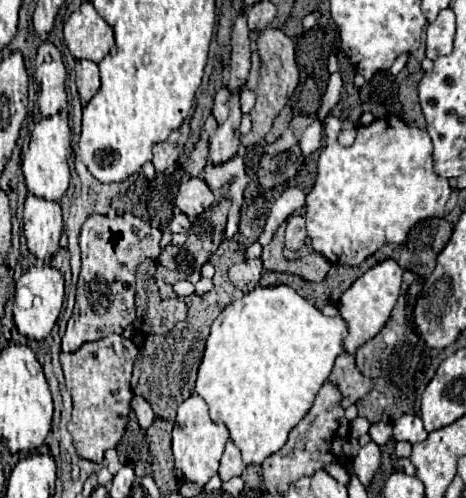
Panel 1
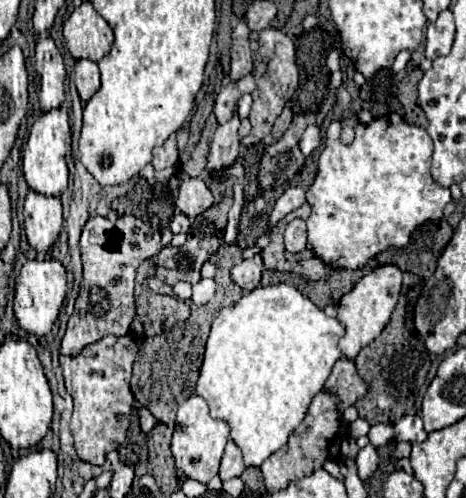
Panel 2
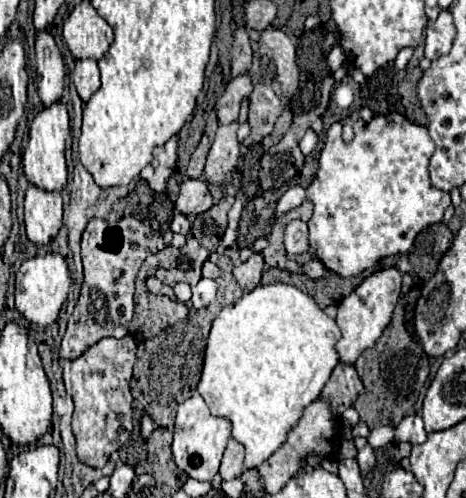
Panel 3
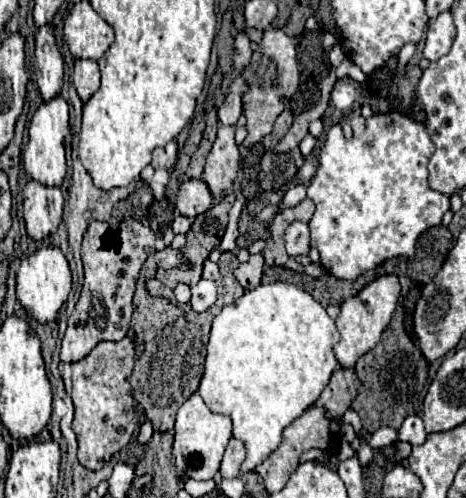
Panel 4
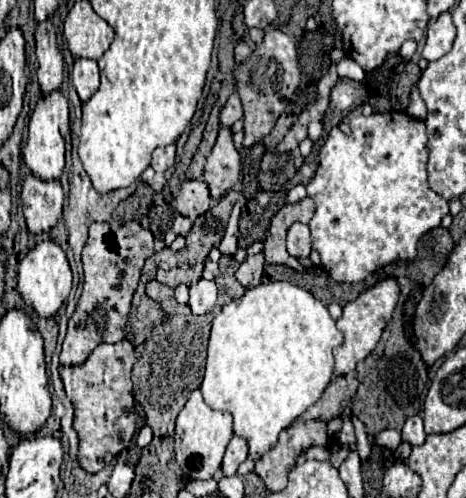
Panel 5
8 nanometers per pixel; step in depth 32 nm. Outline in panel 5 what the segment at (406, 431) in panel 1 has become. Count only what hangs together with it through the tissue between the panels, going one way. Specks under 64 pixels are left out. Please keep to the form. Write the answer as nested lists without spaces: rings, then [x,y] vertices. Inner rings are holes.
[[[410,416],[410,418],[404,422],[400,436],[402,436],[404,442],[410,442],[412,446],[420,446],[420,444],[424,444],[424,440],[426,440],[426,432],[424,432],[422,418],[420,418],[420,416]]]

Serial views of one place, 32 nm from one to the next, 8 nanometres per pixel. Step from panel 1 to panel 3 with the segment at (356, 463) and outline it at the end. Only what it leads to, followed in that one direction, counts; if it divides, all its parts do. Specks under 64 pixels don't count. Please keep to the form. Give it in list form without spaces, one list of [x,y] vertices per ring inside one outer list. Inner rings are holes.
[[[368,444],[368,446],[364,446],[362,450],[358,450],[356,462],[360,464],[360,472],[362,472],[362,476],[364,476],[364,474],[368,474],[368,472],[374,468],[374,464],[376,464],[376,454],[374,454],[374,448]]]

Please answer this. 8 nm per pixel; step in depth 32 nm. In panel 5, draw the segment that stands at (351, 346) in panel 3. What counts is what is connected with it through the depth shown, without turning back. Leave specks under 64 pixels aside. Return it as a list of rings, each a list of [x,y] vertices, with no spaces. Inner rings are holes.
[[[384,278],[378,284],[364,290],[358,298],[350,300],[342,308],[342,316],[336,320],[336,326],[338,326],[338,330],[342,330],[344,342],[334,348],[334,358],[336,358],[336,370],[334,372],[336,374],[354,372],[356,362],[362,360],[366,354],[370,354],[376,348],[376,344],[378,344],[378,340],[386,328],[386,322],[390,320],[390,316],[394,312],[394,306],[398,302],[398,294],[400,294],[400,286],[398,286],[396,278]]]

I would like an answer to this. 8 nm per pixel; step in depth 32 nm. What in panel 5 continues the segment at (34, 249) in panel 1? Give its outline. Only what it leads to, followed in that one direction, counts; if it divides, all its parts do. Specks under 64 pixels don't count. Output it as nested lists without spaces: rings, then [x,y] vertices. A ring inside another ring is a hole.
[[[30,172],[22,188],[22,206],[26,226],[32,234],[44,234],[52,230],[62,216],[62,186],[58,182],[42,182]]]

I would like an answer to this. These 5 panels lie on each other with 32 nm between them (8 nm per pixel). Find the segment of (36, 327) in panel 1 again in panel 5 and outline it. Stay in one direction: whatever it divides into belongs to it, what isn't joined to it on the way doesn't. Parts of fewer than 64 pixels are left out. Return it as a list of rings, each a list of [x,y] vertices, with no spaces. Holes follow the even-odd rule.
[[[42,240],[36,244],[34,250],[26,254],[26,258],[20,262],[18,268],[18,292],[22,300],[40,316],[40,318],[52,318],[68,298],[72,288],[72,272],[68,266],[68,258],[64,250],[54,244],[52,240]]]

